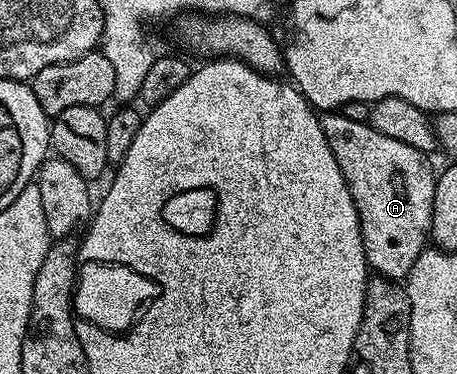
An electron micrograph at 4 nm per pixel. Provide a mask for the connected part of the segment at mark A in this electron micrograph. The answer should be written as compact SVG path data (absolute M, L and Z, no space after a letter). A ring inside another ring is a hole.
M341 113L321 114L320 124L356 206L369 268L389 281L407 280L432 229L437 172L428 164L429 156L386 137L386 133L378 133L367 122L350 121Z

